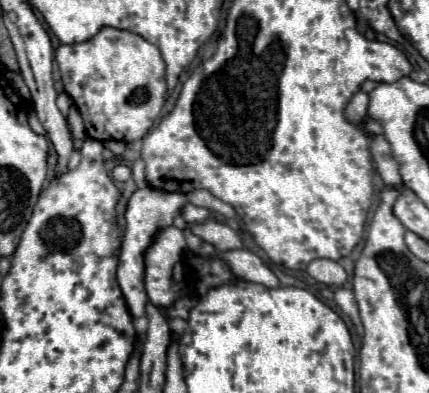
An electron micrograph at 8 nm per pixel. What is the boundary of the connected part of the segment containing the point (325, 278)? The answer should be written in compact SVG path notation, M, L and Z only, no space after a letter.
M315 259L308 265L308 275L314 277L318 283L328 287L340 287L346 281L346 271L337 261L329 259Z

